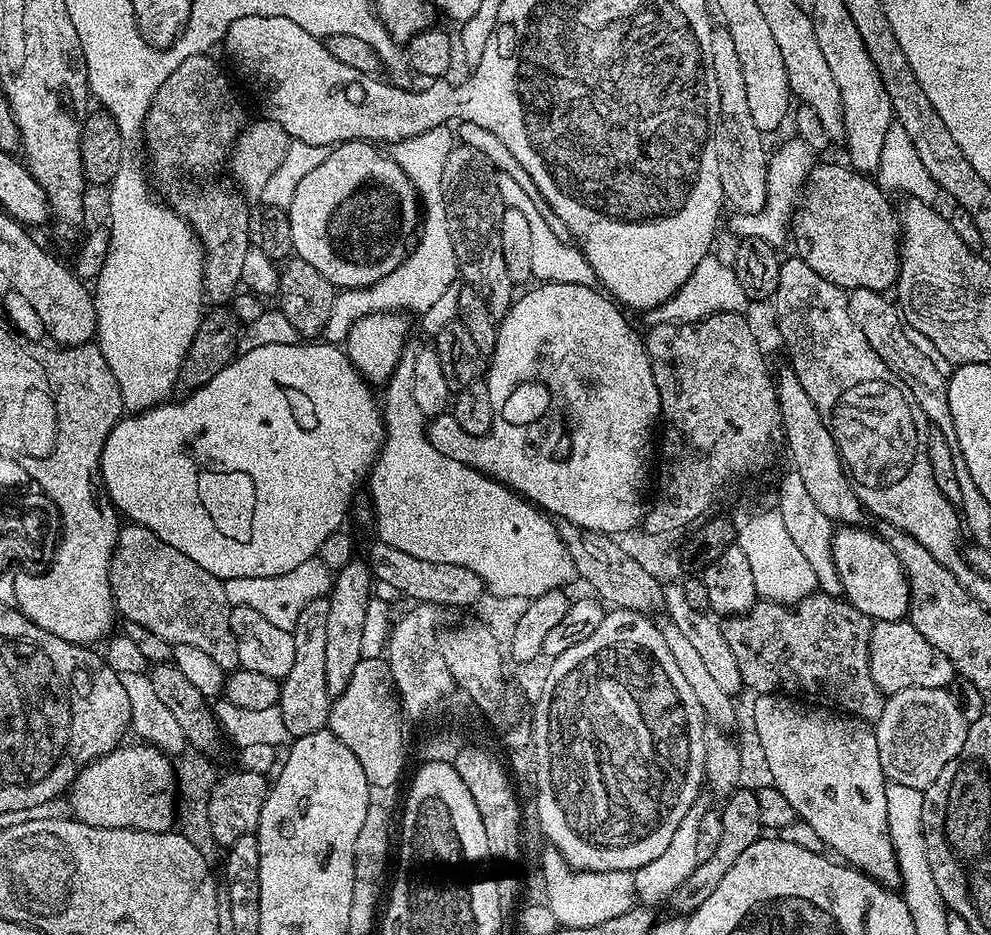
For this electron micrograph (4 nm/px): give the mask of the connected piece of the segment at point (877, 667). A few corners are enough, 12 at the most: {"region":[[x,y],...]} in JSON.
{"region":[[907,618],[873,623],[870,674],[885,694],[958,676]]}

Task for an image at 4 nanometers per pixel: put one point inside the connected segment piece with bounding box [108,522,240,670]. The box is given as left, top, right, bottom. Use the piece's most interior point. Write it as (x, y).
(152, 584)

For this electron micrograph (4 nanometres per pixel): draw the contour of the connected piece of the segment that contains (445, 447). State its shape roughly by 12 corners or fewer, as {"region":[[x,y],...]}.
{"region":[[529,287],[496,329],[494,422],[438,454],[553,517],[646,515],[661,419],[603,291]]}

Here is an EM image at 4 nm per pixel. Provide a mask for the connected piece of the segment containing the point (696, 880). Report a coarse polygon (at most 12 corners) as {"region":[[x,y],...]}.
{"region":[[741,786],[720,812],[722,838],[670,903],[690,914],[761,839],[756,792]]}

